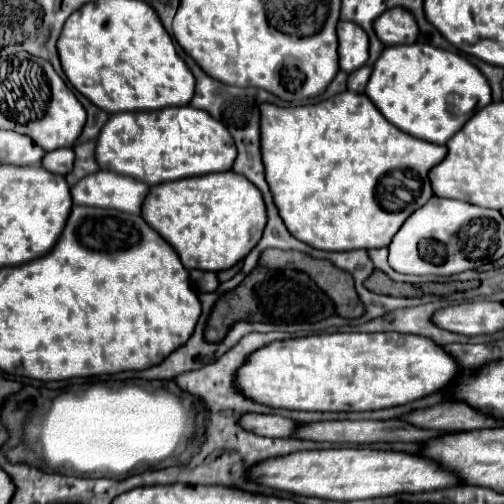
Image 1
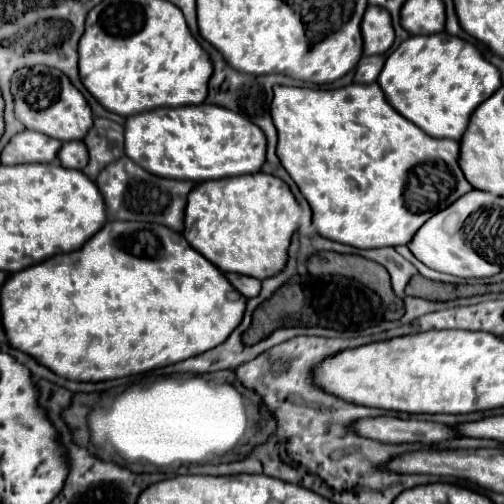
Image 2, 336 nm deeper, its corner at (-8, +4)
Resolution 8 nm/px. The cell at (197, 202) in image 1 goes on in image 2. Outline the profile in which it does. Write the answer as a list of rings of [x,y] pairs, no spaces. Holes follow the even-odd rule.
[[[256,172],[256,174],[230,176],[222,180],[206,180],[196,184],[192,188],[192,194],[188,194],[188,202],[184,208],[184,238],[194,246],[194,250],[198,250],[222,272],[236,272],[264,280],[278,274],[284,268],[290,238],[298,228],[300,216],[302,210],[294,194],[290,192],[288,184],[276,176]]]

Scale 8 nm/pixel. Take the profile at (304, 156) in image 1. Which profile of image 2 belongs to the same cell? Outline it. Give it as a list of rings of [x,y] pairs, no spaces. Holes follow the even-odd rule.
[[[376,82],[374,84],[350,84],[350,86],[344,86],[344,88],[338,88],[338,90],[312,90],[312,88],[276,86],[274,88],[274,100],[272,100],[272,106],[270,106],[270,114],[272,114],[274,126],[278,130],[276,154],[282,162],[282,166],[286,168],[286,172],[292,176],[292,180],[296,182],[300,192],[304,194],[304,198],[308,200],[310,208],[312,208],[312,222],[314,222],[318,234],[328,238],[328,240],[342,242],[342,244],[348,244],[348,246],[354,246],[354,248],[384,248],[384,246],[408,244],[412,240],[412,236],[416,234],[416,230],[430,216],[444,210],[446,206],[456,202],[462,194],[472,190],[472,186],[464,180],[464,174],[458,166],[458,152],[460,152],[458,142],[456,140],[436,140],[436,138],[428,136],[426,132],[422,132],[416,124],[412,124],[410,120],[400,116],[386,102],[384,92]]]

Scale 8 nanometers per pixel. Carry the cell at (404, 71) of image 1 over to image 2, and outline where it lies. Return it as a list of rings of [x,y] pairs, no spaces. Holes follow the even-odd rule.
[[[446,32],[430,36],[410,36],[388,58],[376,80],[386,100],[404,118],[434,138],[460,140],[472,112],[488,100],[500,86],[500,72],[484,60],[480,50]]]

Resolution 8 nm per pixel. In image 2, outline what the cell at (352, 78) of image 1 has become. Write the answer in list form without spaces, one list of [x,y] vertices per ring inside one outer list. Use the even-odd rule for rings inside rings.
[[[362,56],[356,66],[356,72],[354,72],[354,82],[372,84],[378,78],[382,66],[384,66],[382,56]]]

